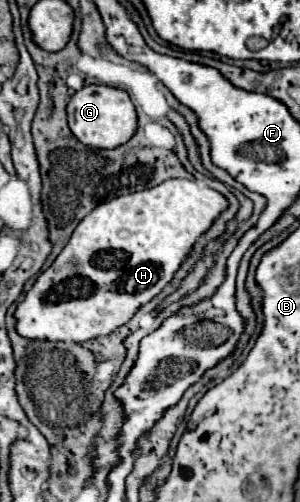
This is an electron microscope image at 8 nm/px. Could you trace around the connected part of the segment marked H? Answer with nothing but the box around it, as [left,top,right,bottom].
[16,180,228,342]

